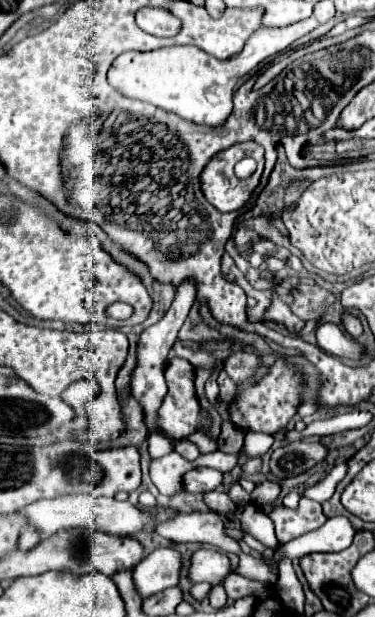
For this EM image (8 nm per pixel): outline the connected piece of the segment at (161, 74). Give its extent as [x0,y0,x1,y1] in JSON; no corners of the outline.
[108,16,318,128]

